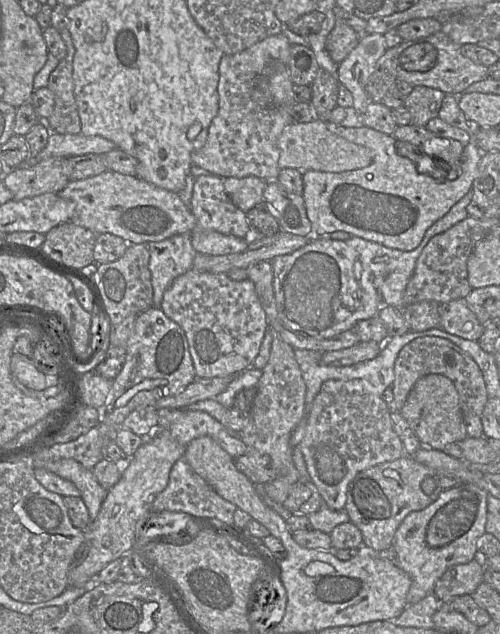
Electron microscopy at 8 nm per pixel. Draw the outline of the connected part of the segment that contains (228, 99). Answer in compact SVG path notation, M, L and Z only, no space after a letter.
M279 33L241 52L222 57L219 65L218 113L209 126L205 144L192 152L192 165L221 178L255 176L264 181L277 180L281 170L277 141L284 128L291 123L293 106L262 105L258 80L267 64L274 60L288 66L291 46L288 38Z

